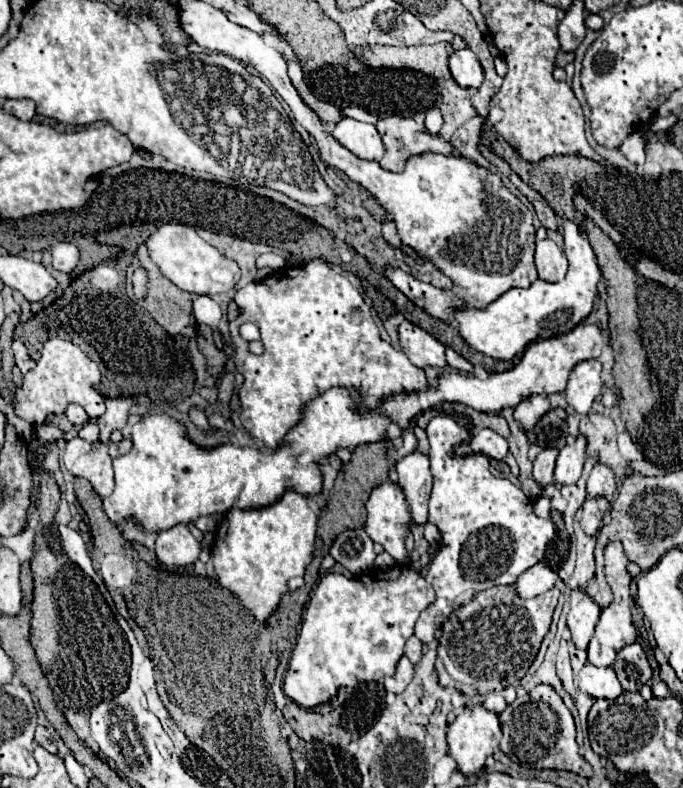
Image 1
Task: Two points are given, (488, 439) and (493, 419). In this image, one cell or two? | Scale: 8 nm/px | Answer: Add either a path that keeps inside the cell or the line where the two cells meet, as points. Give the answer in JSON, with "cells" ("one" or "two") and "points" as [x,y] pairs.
{"cells":"two","points":[[488,428],[491,428],[492,430],[494,430],[494,432],[497,432],[498,434],[500,434],[500,436],[503,436],[507,439]]}

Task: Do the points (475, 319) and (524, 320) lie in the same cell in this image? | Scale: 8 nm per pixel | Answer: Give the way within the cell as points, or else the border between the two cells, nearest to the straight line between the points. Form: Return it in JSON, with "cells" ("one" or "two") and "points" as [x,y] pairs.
{"cells":"one","points":[[498,326]]}

